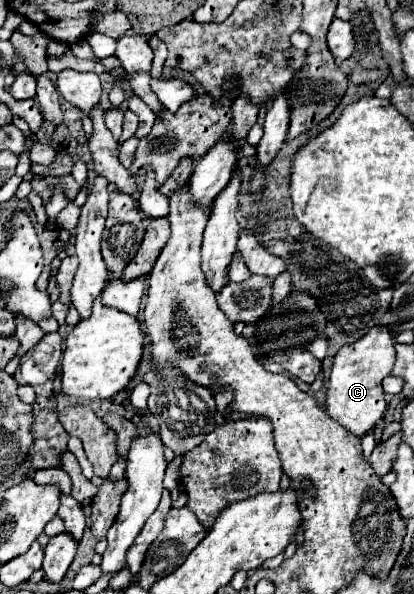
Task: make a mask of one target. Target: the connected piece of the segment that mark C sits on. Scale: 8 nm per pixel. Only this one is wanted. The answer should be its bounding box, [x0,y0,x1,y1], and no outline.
[326,324,394,436]

